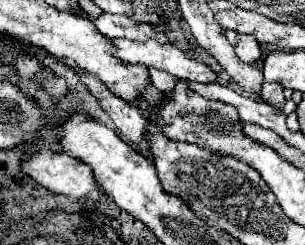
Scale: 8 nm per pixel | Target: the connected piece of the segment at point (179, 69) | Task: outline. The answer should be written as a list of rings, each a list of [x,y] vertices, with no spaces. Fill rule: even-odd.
[[[117,38],[115,48],[115,56],[121,58],[121,62],[153,66],[169,72],[175,78],[185,78],[191,82],[217,82],[219,78],[211,66],[203,64],[197,58],[185,56],[185,52],[169,44],[161,46],[155,40],[135,42],[127,38]]]

